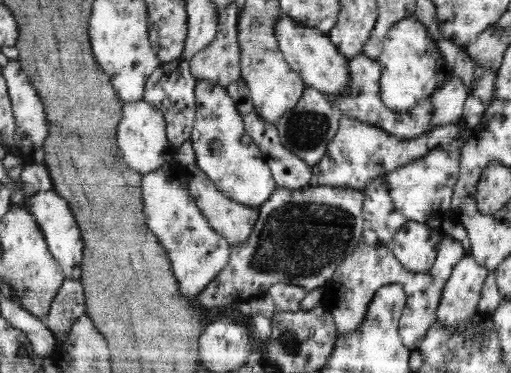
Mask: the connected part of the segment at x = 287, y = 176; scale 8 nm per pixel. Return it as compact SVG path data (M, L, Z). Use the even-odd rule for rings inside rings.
M241 77L238 81L232 83L229 88L229 94L232 96L242 116L247 136L254 140L254 143L260 148L260 151L263 153L264 161L268 162L277 186L288 189L300 189L311 185L313 178L312 166L308 165L302 158L289 152L288 149L282 145L280 133L278 132L278 124L270 124L258 114L251 100L251 95L244 78Z

